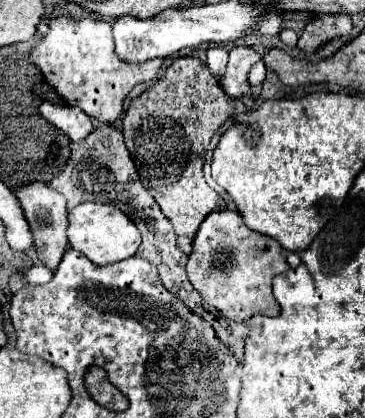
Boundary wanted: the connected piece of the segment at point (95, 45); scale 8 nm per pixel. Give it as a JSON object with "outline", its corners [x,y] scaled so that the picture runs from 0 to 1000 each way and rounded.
{"outline":[[[153,41],[129,50],[134,62],[126,89],[110,98],[104,112],[82,122],[82,146],[115,170],[121,194],[170,232],[170,242],[186,256],[219,256],[252,289],[263,294],[312,294],[334,275],[334,242],[351,232],[351,222],[395,199],[427,189],[438,175],[449,141],[411,141],[395,156],[378,151],[345,151],[334,146],[312,122],[312,93],[301,55],[268,41],[225,41],[211,48],[195,41]]]}

